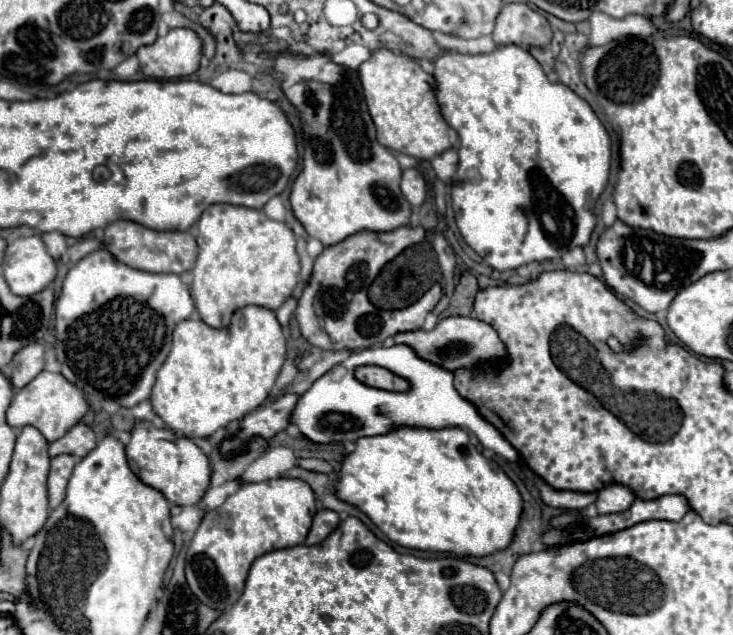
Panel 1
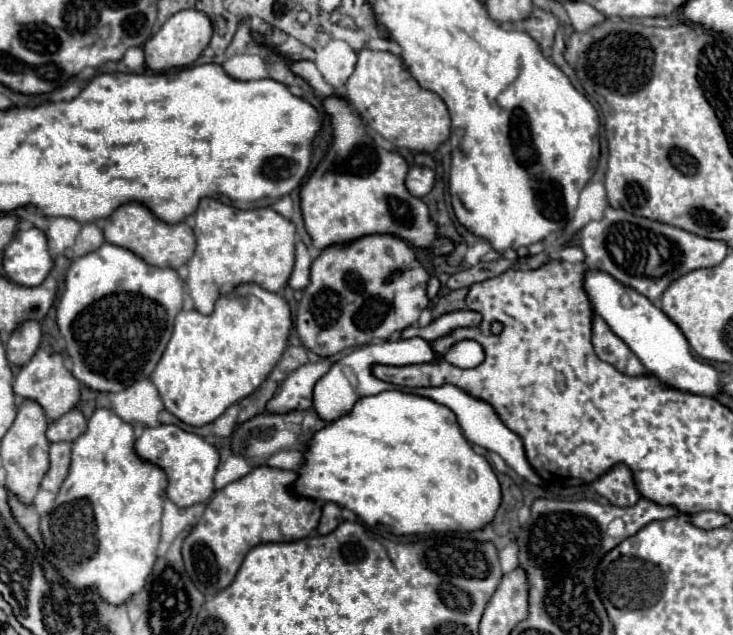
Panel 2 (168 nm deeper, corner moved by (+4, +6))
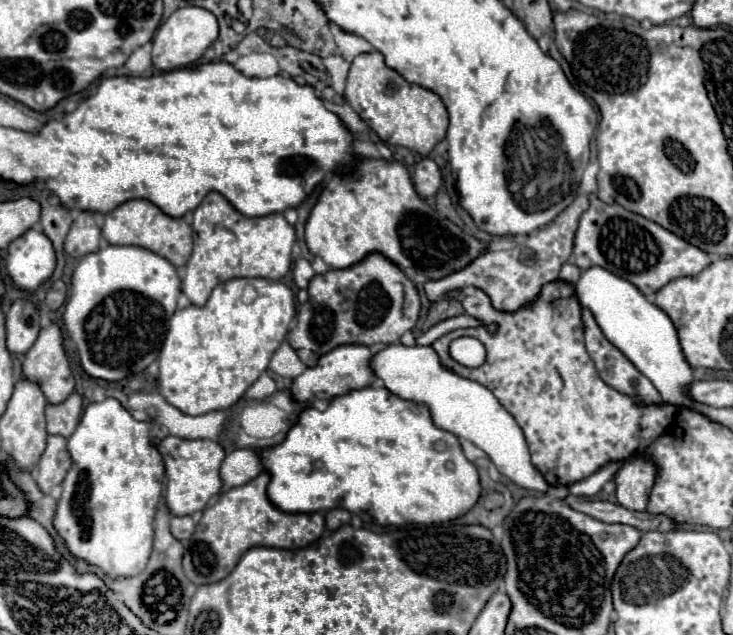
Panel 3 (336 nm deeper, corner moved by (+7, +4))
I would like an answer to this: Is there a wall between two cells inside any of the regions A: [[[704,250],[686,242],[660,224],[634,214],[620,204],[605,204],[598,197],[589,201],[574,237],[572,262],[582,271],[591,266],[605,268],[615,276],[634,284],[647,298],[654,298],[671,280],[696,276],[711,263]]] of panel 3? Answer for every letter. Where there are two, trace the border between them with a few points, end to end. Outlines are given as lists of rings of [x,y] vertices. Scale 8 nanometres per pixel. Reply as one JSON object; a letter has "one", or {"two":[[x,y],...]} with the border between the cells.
{"A":"one"}

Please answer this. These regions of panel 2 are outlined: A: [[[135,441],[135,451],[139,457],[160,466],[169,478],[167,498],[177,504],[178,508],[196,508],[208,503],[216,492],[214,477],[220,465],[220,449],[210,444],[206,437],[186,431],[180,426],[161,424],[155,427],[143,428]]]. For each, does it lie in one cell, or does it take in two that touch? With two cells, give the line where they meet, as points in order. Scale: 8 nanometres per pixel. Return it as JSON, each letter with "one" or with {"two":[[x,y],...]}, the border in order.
{"A":"one"}

